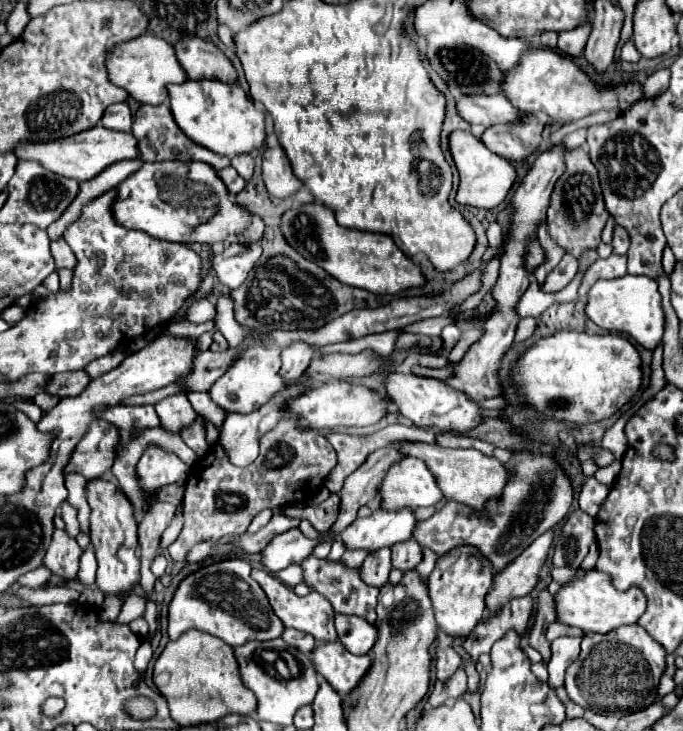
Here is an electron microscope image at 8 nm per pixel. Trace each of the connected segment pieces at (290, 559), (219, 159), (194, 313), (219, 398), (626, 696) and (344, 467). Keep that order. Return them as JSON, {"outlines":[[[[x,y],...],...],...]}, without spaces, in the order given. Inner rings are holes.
{"outlines":[[[[289,529],[281,535],[277,535],[269,547],[263,551],[263,565],[271,571],[277,573],[293,563],[301,563],[303,559],[313,555],[313,549],[317,543],[331,543],[335,537],[329,535],[317,535],[315,539],[309,539],[303,535],[299,529]]],[[[167,103],[161,105],[141,105],[137,109],[135,121],[133,121],[133,135],[137,137],[137,149],[139,157],[143,161],[205,161],[209,163],[215,171],[221,171],[223,167],[229,167],[231,161],[223,155],[217,155],[205,147],[199,147],[193,143],[173,121],[173,115],[169,111]]],[[[193,299],[183,317],[187,321],[195,321],[195,323],[213,319],[215,317],[215,305],[211,301],[207,301],[207,299]]],[[[265,341],[265,345],[245,351],[241,355],[241,359],[223,377],[219,377],[213,383],[213,387],[209,389],[211,399],[229,413],[233,413],[233,411],[237,411],[237,413],[255,411],[257,407],[267,403],[277,391],[281,391],[283,381],[279,377],[279,367],[281,367],[279,349],[271,341]]],[[[625,625],[609,633],[587,633],[579,657],[569,665],[565,689],[571,701],[595,713],[629,713],[655,701],[659,679],[665,671],[665,649],[641,627]]],[[[389,425],[373,435],[345,435],[345,433],[327,433],[325,439],[333,443],[333,449],[337,451],[337,467],[329,473],[329,479],[325,481],[325,487],[331,493],[337,493],[341,489],[341,483],[345,481],[347,475],[351,475],[359,463],[365,461],[365,455],[369,451],[381,449],[387,443],[393,441],[425,441],[425,443],[435,443],[435,435],[431,435],[427,429],[419,427],[405,427],[405,425]]]]}

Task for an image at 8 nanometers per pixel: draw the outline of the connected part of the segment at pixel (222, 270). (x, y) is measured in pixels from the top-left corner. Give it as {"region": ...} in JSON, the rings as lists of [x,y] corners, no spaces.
{"region":[[[259,243],[229,245],[229,247],[225,247],[223,253],[217,253],[213,257],[213,269],[225,287],[235,289],[247,279],[249,271],[253,269],[253,265],[259,257],[261,257]]]}

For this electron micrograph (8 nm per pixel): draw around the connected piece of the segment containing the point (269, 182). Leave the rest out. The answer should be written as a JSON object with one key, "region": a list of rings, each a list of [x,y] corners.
{"region":[[[279,145],[267,147],[263,153],[263,181],[267,191],[277,199],[287,199],[301,187],[285,151]]]}

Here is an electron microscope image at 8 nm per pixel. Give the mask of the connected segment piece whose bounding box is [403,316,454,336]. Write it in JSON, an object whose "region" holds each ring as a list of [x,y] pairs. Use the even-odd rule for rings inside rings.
{"region":[[[439,316],[434,318],[428,318],[420,322],[415,322],[406,326],[403,331],[419,333],[427,336],[440,336],[442,329],[449,324],[451,319],[451,324],[454,320],[451,317]]]}

